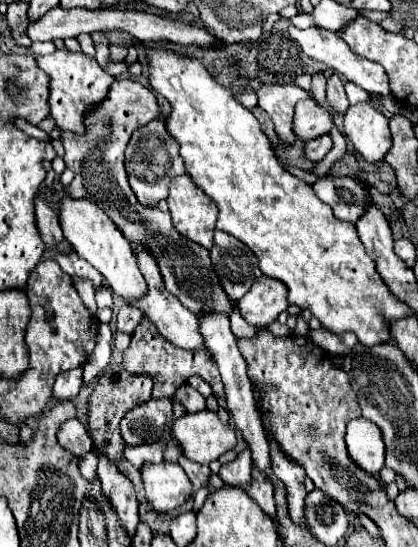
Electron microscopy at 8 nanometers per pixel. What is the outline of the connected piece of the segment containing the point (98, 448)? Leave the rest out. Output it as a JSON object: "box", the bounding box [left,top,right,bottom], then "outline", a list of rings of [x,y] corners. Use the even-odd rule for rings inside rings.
{"box":[88,365,152,465],"outline":[[[112,365],[102,375],[98,375],[94,389],[88,397],[88,431],[92,437],[92,449],[98,457],[106,457],[116,465],[122,463],[126,441],[122,439],[120,433],[120,421],[124,419],[126,411],[146,403],[150,397],[152,397],[152,379],[146,375],[132,375],[122,365]]]}

